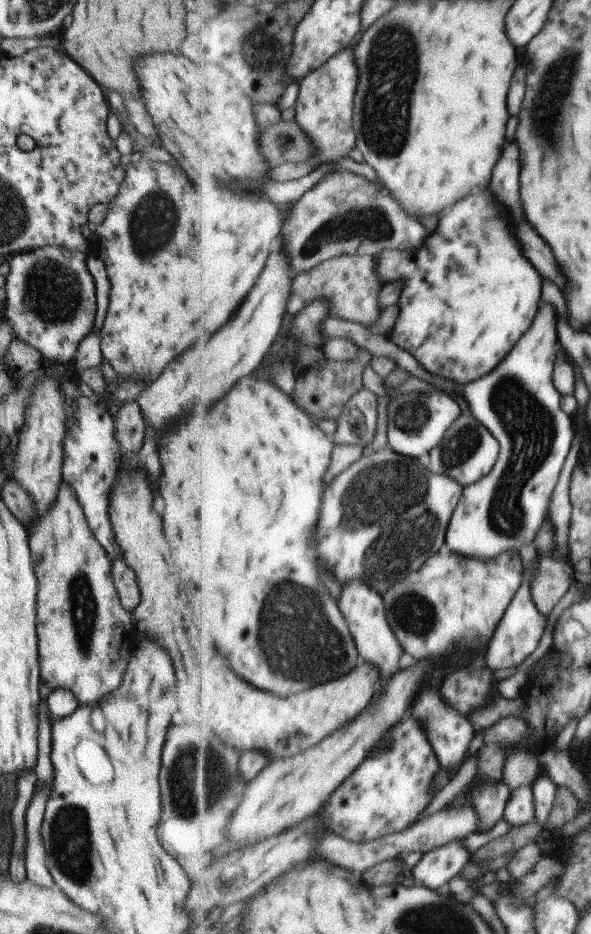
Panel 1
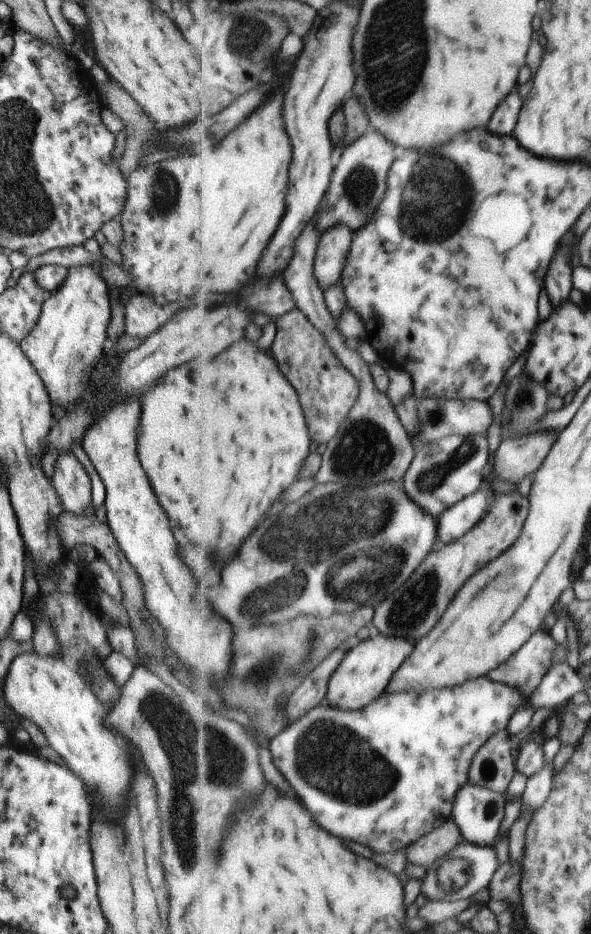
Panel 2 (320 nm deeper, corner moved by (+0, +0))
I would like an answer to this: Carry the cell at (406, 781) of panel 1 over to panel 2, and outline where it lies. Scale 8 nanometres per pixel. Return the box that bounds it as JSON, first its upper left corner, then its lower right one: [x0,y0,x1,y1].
[269,678,523,853]

